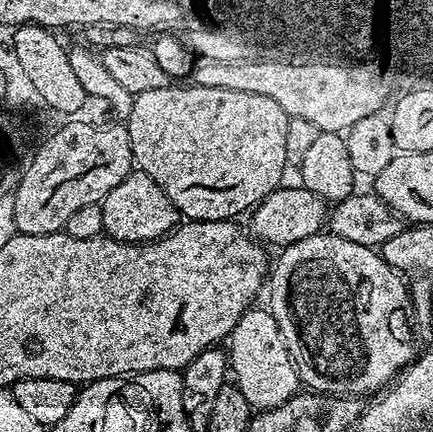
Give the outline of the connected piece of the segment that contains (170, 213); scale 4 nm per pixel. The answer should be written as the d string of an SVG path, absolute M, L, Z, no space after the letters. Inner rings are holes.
M139 171L128 173L126 179L122 179L122 183L118 183L118 187L114 187L114 191L110 191L110 195L106 195L99 206L104 233L116 241L158 241L178 224L176 204L168 198L166 191L162 191L162 187L158 187L158 183L154 183L154 179L150 179L150 175Z

